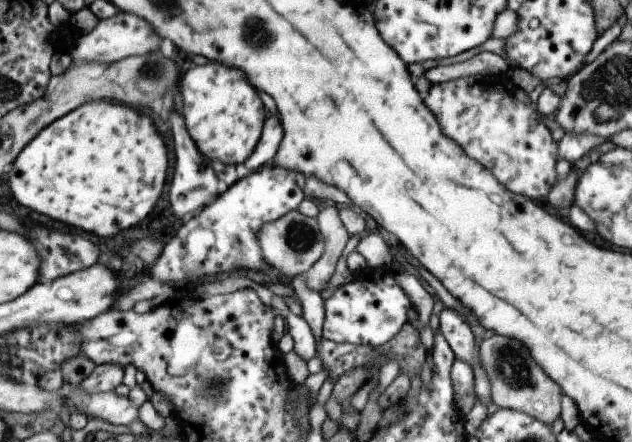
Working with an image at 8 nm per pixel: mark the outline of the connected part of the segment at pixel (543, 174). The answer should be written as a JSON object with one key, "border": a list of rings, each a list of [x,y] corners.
{"border":[[[474,75],[431,83],[422,101],[435,116],[441,134],[453,140],[469,158],[479,162],[510,193],[536,201],[547,196],[551,186],[557,182],[557,144],[551,137],[551,129],[544,124],[543,114],[537,112],[536,104],[530,102],[527,94],[515,86],[508,86],[502,77]]]}

